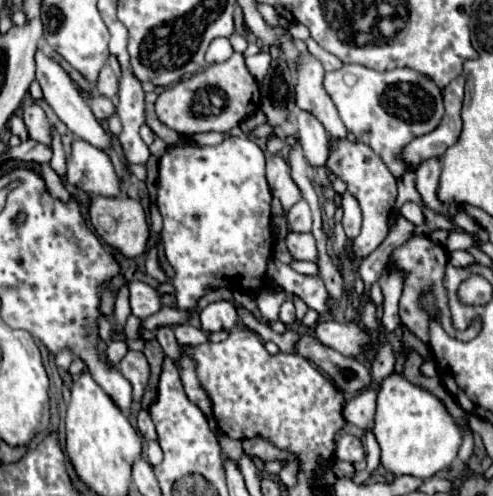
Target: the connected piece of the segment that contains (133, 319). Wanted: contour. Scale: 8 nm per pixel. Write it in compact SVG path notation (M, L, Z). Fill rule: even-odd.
M129 316L127 324L125 324L125 338L127 340L139 340L139 318L137 316Z

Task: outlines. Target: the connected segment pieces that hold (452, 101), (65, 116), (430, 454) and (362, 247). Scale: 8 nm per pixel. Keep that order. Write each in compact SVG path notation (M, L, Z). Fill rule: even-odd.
M459 76L445 88L445 94L443 94L445 116L441 124L433 132L413 138L401 150L401 160L411 170L417 170L419 164L429 158L441 158L443 152L458 141L461 128L463 128L463 122L461 122L463 90L465 90L465 78Z
M43 50L37 52L35 56L35 62L37 62L37 74L35 78L39 80L41 88L43 88L43 96L45 100L51 104L51 108L55 110L55 114L59 116L59 120L77 136L77 138L83 138L87 140L89 144L101 148L101 150L107 150L111 148L111 134L101 126L101 122L93 116L93 112L89 110L89 106L85 104L85 100L81 98L81 94L75 90L71 78L67 76L67 72L55 62L51 60L47 54L43 54Z
M391 374L383 380L373 432L381 446L381 464L395 476L411 474L417 478L433 478L455 462L461 446L461 430L445 404L429 390L409 382L403 374Z
M339 140L331 144L331 154L327 160L327 168L335 172L341 180L347 182L347 190L359 200L363 210L363 228L361 234L353 240L353 254L359 258L369 256L387 236L389 226L387 218L393 212L395 198L397 198L397 180L391 176L387 166L381 162L381 158L371 152L365 144L351 144L349 140Z

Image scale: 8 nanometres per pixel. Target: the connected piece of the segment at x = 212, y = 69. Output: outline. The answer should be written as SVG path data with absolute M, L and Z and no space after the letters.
M233 52L233 56L221 64L211 64L203 72L165 88L155 102L157 118L171 130L193 136L201 132L229 132L239 126L249 114L259 110L259 86L249 74L245 56Z

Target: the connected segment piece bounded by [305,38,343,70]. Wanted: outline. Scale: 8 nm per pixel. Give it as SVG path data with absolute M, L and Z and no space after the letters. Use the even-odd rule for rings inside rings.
M307 38L305 44L307 44L307 50L309 50L317 60L321 60L321 64L323 64L325 70L339 70L339 68L343 66L343 62L341 62L337 56L329 54L327 50L323 50L313 38Z

